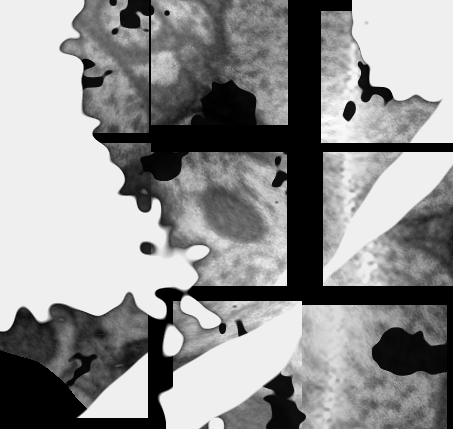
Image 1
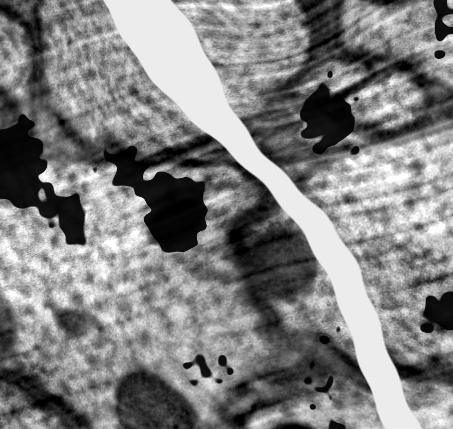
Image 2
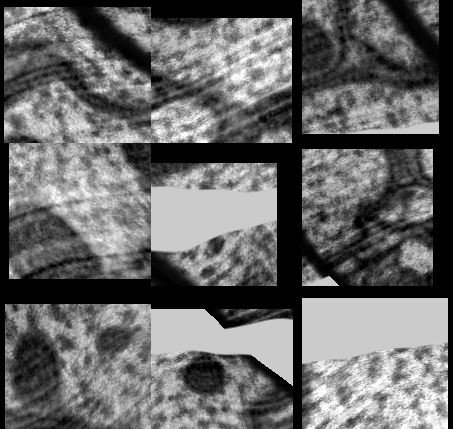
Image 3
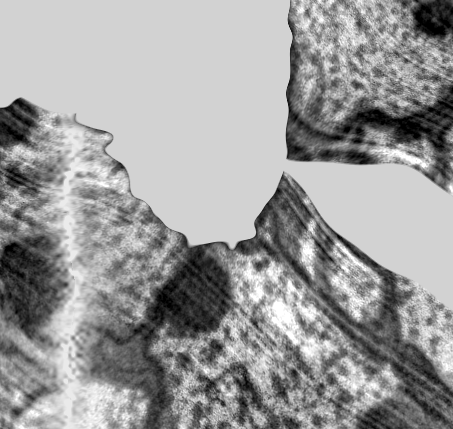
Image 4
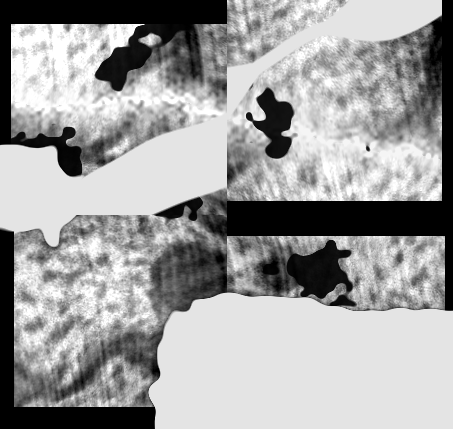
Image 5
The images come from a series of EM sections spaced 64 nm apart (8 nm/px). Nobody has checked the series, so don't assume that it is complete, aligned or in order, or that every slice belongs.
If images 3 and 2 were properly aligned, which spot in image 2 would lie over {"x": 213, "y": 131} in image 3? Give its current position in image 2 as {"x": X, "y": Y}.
{"x": 417, "y": 105}

